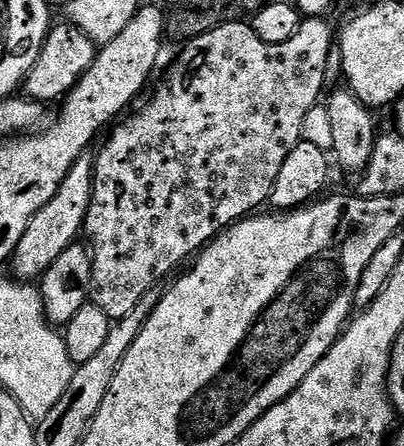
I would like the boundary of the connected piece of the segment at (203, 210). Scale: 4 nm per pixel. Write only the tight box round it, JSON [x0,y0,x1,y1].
[84,18,336,322]

